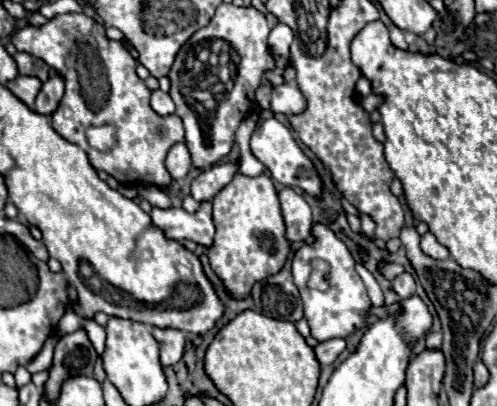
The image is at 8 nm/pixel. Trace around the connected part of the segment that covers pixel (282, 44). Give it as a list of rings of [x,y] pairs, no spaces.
[[[280,22],[272,28],[268,42],[270,42],[270,48],[272,48],[274,54],[288,56],[288,50],[290,50],[290,44],[292,44],[292,30]]]

